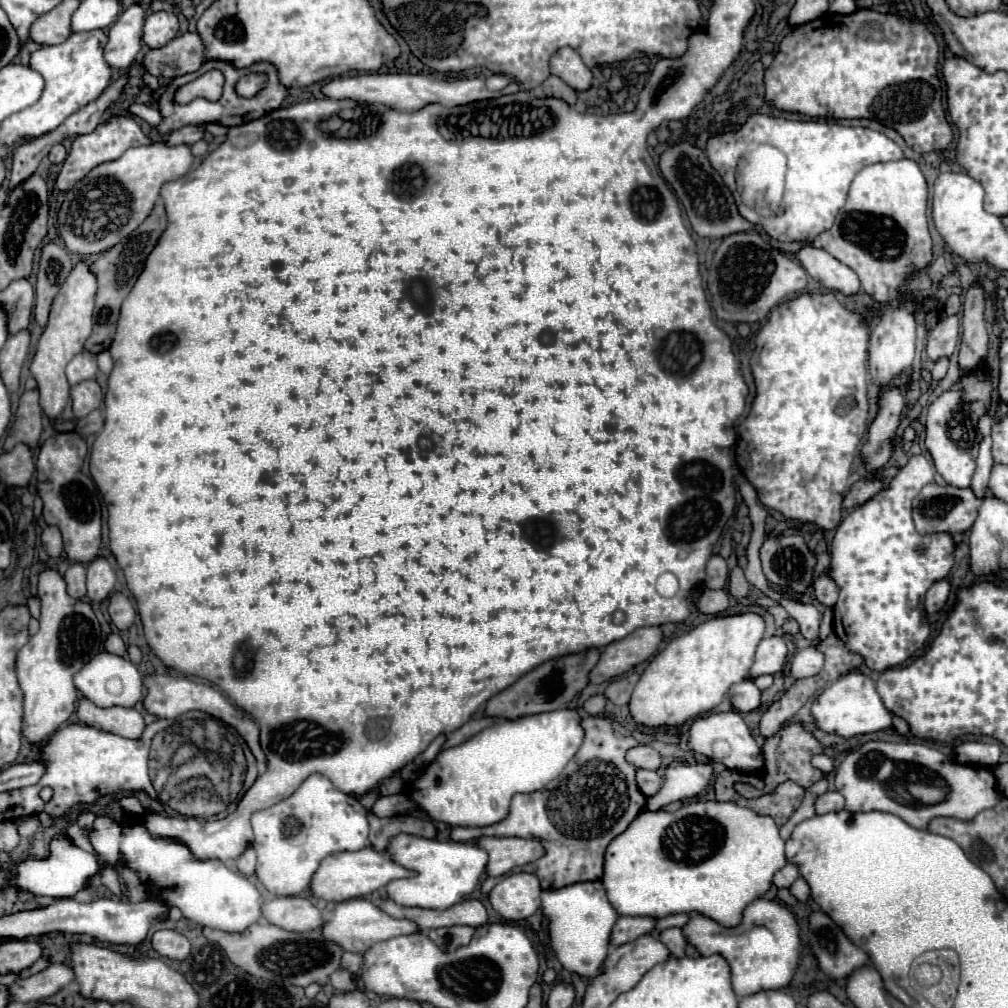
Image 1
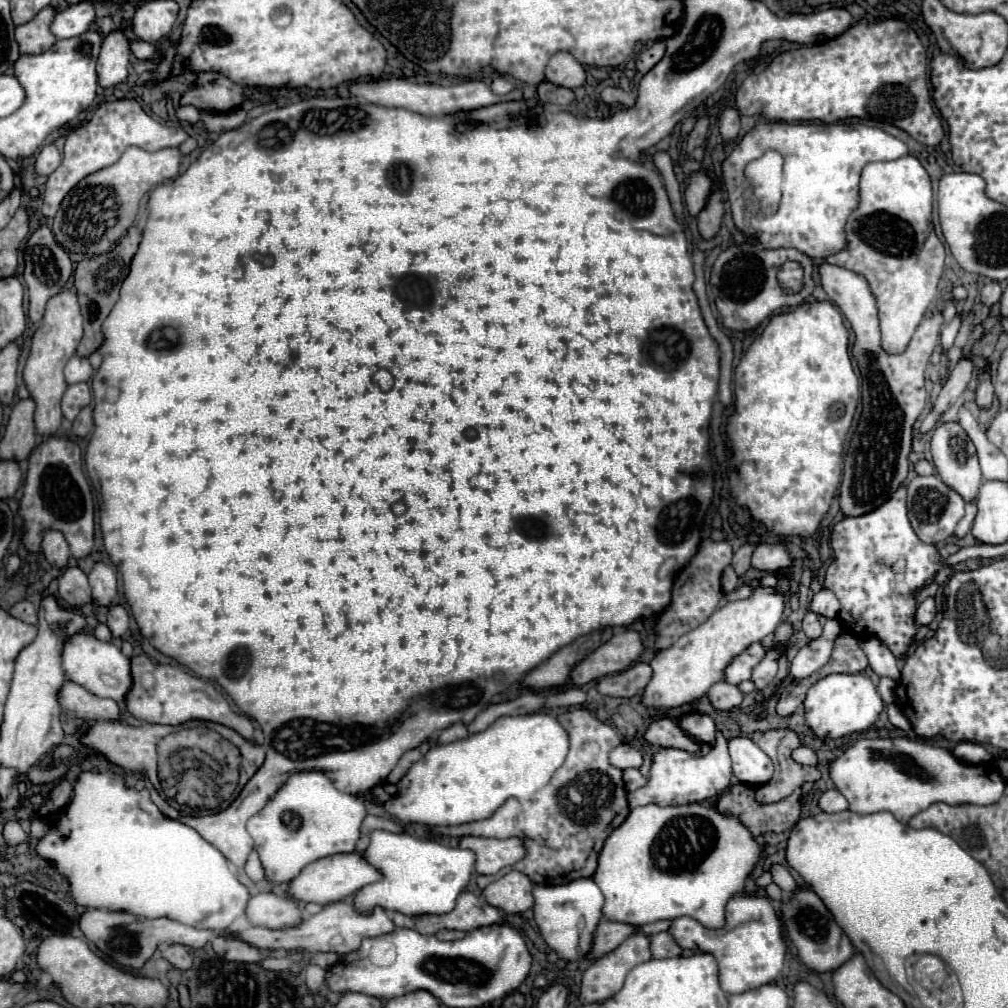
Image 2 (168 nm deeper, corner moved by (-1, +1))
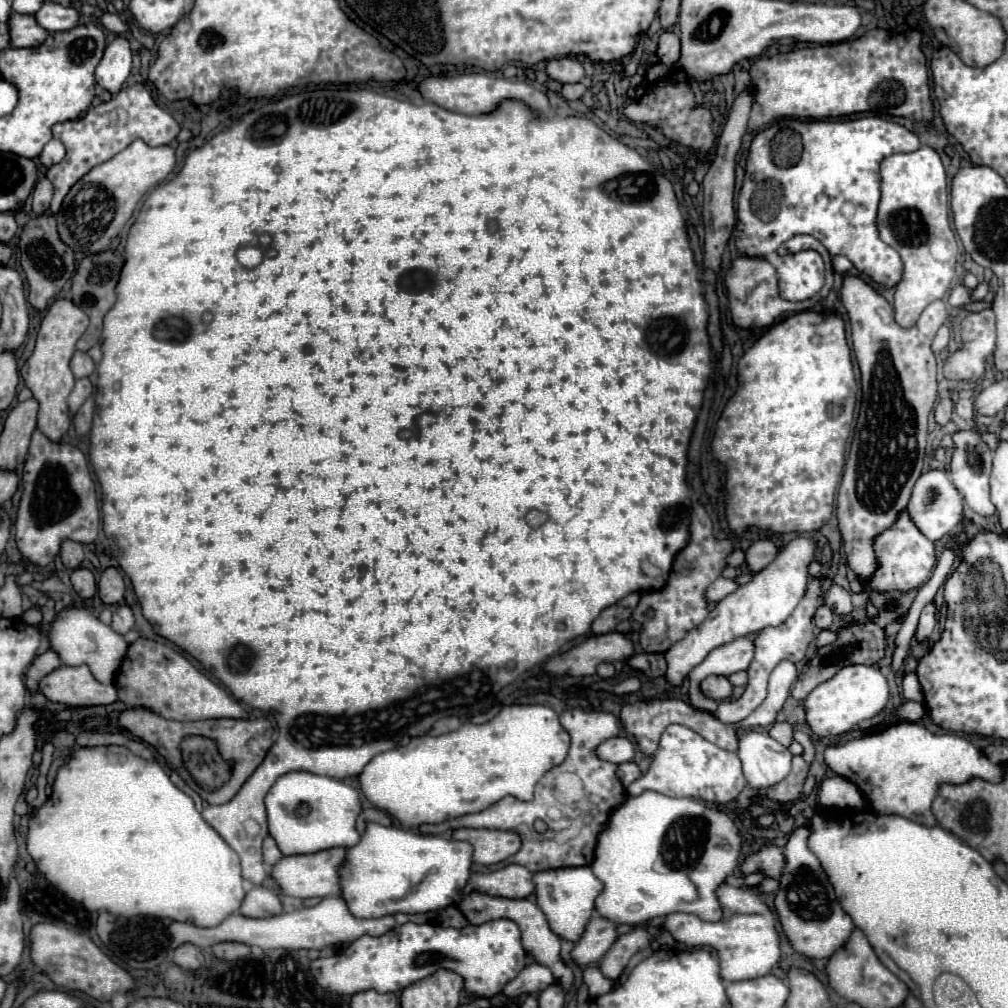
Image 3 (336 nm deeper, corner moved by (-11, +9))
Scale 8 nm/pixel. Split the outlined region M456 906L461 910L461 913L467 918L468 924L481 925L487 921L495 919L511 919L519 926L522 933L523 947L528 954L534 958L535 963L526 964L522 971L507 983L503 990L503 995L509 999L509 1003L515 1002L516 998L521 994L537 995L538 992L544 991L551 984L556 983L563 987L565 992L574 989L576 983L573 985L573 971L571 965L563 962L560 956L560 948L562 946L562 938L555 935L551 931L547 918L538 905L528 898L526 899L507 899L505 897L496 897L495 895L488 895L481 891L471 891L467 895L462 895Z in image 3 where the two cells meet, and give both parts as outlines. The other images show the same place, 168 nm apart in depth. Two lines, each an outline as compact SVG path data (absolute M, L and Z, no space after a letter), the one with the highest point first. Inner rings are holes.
M471 891L467 895L462 895L456 906L461 910L461 913L467 918L468 924L481 925L487 921L495 919L511 919L515 921L519 926L522 933L523 947L528 954L534 958L537 964L541 964L544 967L551 969L555 982L563 987L565 992L569 992L574 989L576 983L573 985L573 971L571 971L571 965L563 962L560 956L560 948L562 946L562 938L555 935L554 931L551 931L547 918L538 905L528 898L526 899L507 899L505 897L496 897L495 895L488 895L481 891Z
M536 962L526 964L522 971L507 983L503 990L503 995L509 999L509 1003L515 1002L521 994L537 995L538 992L544 991L551 984L556 983L551 969L544 967Z

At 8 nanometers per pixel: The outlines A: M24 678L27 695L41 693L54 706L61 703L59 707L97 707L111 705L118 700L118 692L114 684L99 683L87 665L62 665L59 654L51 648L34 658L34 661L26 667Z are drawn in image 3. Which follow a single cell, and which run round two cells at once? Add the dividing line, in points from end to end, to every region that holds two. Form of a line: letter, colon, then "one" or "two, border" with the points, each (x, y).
A: two, border (62, 666), (50, 671), (39, 682), (40, 692)

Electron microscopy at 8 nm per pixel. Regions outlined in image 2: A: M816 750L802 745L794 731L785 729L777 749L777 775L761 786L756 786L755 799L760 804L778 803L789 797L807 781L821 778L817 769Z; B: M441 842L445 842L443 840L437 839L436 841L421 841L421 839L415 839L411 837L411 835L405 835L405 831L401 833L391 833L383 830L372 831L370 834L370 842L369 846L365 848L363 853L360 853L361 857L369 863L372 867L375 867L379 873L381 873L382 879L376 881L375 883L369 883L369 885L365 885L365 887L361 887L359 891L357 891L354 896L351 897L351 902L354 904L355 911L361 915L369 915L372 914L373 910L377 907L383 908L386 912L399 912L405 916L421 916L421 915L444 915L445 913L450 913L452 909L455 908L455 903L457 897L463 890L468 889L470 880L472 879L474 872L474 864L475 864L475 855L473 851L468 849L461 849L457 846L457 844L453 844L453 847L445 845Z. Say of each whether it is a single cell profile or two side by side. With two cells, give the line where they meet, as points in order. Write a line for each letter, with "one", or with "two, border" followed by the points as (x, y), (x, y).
A: two, border (801, 745), (797, 746), (790, 755), (800, 764), (815, 766)
B: one

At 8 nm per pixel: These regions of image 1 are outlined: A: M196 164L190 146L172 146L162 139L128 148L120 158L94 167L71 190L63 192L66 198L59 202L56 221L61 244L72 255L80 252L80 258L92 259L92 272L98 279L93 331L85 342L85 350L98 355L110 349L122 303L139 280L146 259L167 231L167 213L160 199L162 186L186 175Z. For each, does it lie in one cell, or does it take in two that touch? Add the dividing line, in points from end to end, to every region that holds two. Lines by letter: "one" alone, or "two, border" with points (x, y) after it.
A: two, border (159, 199), (155, 202), (150, 214), (134, 231), (91, 258)

